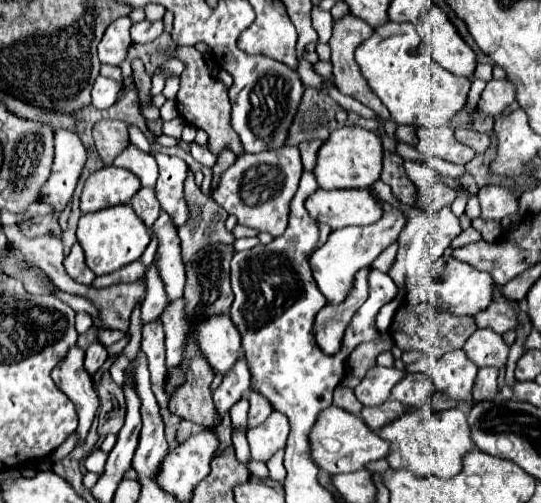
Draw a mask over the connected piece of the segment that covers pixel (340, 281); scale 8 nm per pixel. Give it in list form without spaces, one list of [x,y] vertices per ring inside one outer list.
[[[380,202],[380,204],[384,204],[384,220],[378,220],[376,224],[364,226],[364,228],[340,228],[340,230],[334,230],[330,234],[328,242],[312,254],[310,264],[312,264],[314,280],[316,280],[318,288],[320,288],[320,292],[326,296],[328,304],[344,302],[348,292],[352,290],[354,274],[360,268],[368,268],[374,262],[374,258],[386,246],[390,246],[398,238],[398,234],[402,232],[402,228],[406,224],[404,214],[400,210],[396,210],[396,208],[392,208],[386,202]]]

